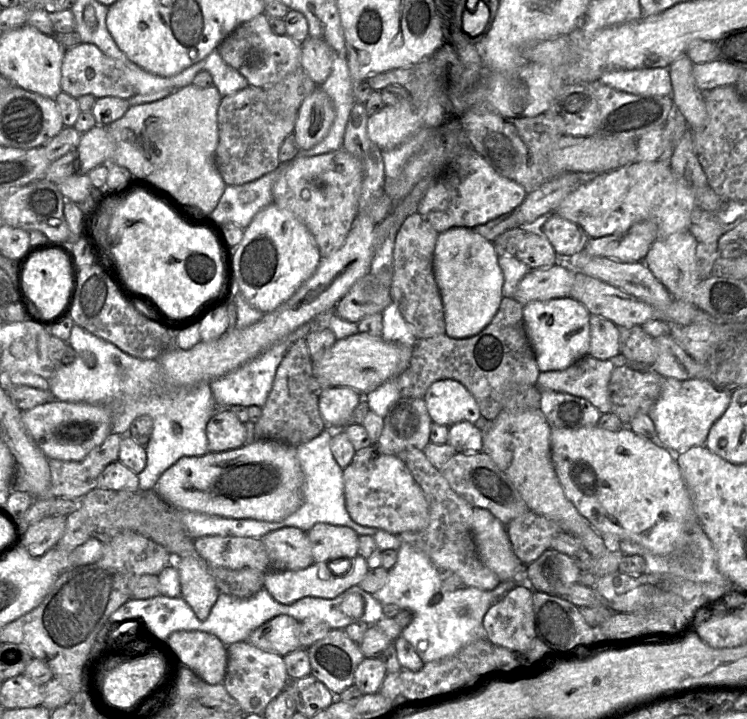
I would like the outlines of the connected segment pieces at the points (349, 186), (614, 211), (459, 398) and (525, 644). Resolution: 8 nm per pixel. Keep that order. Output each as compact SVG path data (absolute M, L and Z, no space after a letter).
M343 148L309 157L296 156L284 165L284 172L272 188L272 203L293 213L313 235L321 258L338 250L344 243L357 213L363 178L359 160Z
M664 160L635 161L629 165L599 173L592 181L567 195L553 213L578 224L590 238L601 238L628 230L634 224L651 219L658 226L658 238L689 230L690 217L697 208L695 195Z
M456 380L435 381L423 398L433 423L450 427L462 421L475 424L480 418L474 396Z
M517 585L488 609L483 617L482 626L483 636L491 644L514 653L522 653L529 648L536 638L533 593L530 585Z

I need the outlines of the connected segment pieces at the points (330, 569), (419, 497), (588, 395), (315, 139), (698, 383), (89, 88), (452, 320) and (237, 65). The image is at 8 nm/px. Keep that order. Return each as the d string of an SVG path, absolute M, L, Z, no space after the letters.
M360 555L353 559L339 558L338 560L313 563L301 570L272 570L265 572L263 588L281 604L292 604L304 597L333 599L347 589L359 585L373 563Z
M373 444L357 451L343 470L345 505L351 519L364 527L394 535L419 532L429 525L429 506L421 487L397 455L381 453Z
M588 354L564 370L540 371L536 386L540 391L550 390L563 392L585 398L602 414L610 413L609 382L615 367L616 363L613 360L600 360Z
M316 87L301 103L293 134L299 150L308 150L321 142L333 123L335 111L329 96Z
M664 379L660 396L648 412L656 433L666 448L681 454L693 446L704 446L712 425L724 414L731 400L731 393L715 386L710 379L680 381Z
M83 42L65 51L61 68L61 90L76 99L87 94L96 99L106 96L129 99L136 95L134 86L123 72L123 63L108 57L97 46Z
M453 227L438 234L433 271L445 315L445 334L454 339L469 338L481 332L497 313L504 276L494 243L473 228Z
M265 14L238 26L219 45L222 60L244 76L252 87L268 88L300 68L300 43L287 35L274 34Z

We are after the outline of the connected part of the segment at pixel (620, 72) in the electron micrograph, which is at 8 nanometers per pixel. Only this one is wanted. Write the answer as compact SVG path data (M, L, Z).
M668 67L612 68L606 70L600 82L613 88L643 96L672 97L672 83Z

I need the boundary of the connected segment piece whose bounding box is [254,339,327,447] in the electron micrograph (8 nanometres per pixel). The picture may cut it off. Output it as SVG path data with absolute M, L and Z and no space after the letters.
M299 339L288 349L279 364L261 417L254 424L258 440L274 440L297 447L316 438L327 428L319 411L319 396L309 388L312 377L312 359L306 340Z

